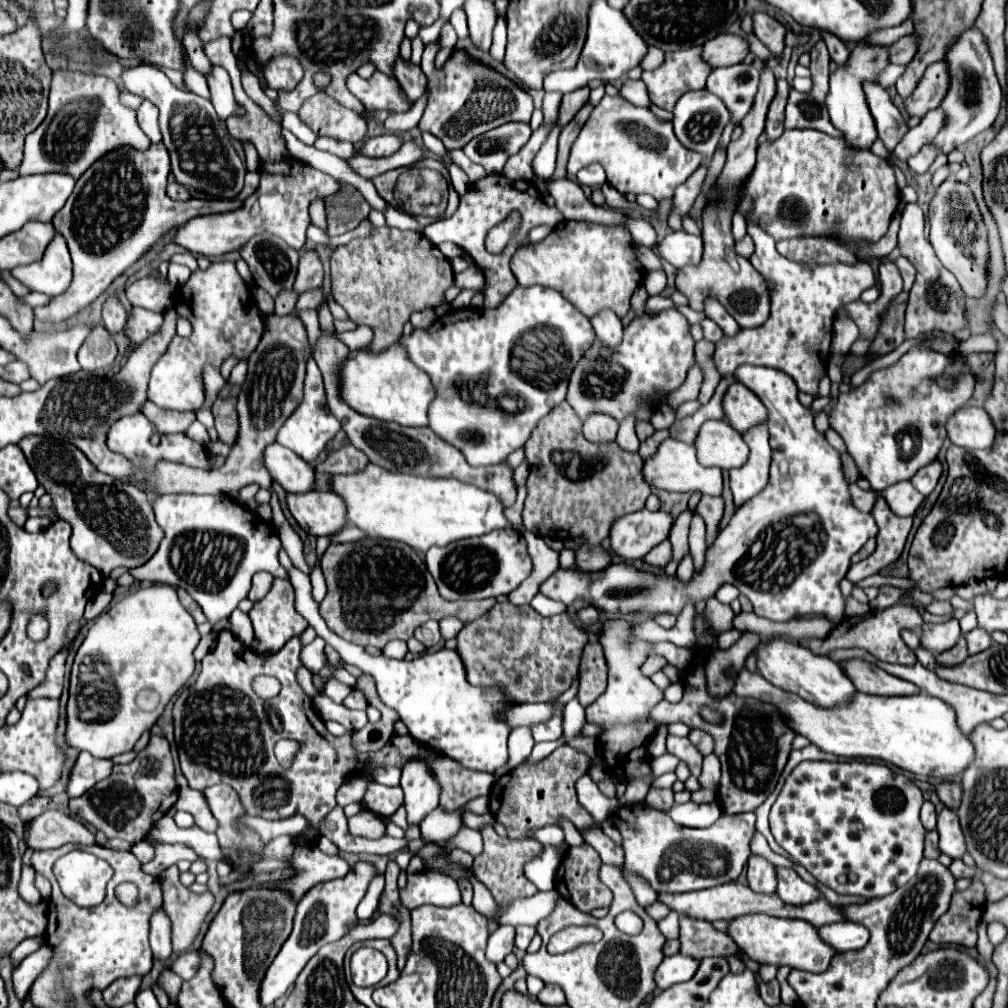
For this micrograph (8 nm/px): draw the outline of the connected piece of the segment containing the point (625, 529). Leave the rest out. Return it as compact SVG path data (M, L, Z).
M642 509L626 515L620 525L612 527L612 549L628 561L640 559L668 537L670 525L672 517L664 511L650 513L648 509Z

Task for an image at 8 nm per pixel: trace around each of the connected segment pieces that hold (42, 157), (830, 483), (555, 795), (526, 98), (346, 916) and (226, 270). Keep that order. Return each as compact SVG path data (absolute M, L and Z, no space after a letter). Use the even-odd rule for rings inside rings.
M56 71L52 75L50 109L42 125L26 137L24 161L20 175L32 173L72 173L76 179L116 145L132 145L148 149L150 139L142 133L136 121L136 111L122 105L122 85L104 75L84 75L78 71Z
M740 365L734 377L752 389L768 409L772 447L770 481L768 489L744 503L730 525L708 545L702 569L694 571L692 579L684 583L676 575L668 575L662 567L638 569L630 563L612 563L602 571L582 571L576 565L568 569L560 567L540 585L542 595L566 607L584 601L584 605L594 605L616 617L626 613L646 617L672 613L678 617L688 603L696 607L700 601L714 597L724 583L732 583L750 599L754 613L770 621L788 623L794 617L816 615L838 623L844 617L840 581L850 567L850 557L868 539L876 537L876 521L870 513L854 507L840 453L814 427L812 411L796 397L796 383L776 369L754 365ZM772 525L820 525L820 549L798 551L794 557L774 557Z
M564 745L560 747L558 751L550 753L548 759L540 761L540 765L532 765L530 769L526 769L526 765L518 765L516 769L512 769L510 773L502 775L496 785L492 787L492 793L490 793L490 813L494 815L494 819L498 819L500 823L506 825L508 829L508 837L510 839L524 839L526 833L530 829L536 829L536 827L542 827L542 825L554 825L560 817L566 817L570 819L578 831L586 831L590 829L596 821L580 807L580 803L576 801L576 781L586 775L590 769L590 757L586 753L580 753L576 751L574 747L570 745Z
M432 43L426 45L422 55L422 69L424 75L428 77L430 97L420 119L420 131L436 135L446 145L446 149L462 149L474 137L490 129L496 129L498 125L512 121L530 123L534 105L532 97L526 91L516 87L510 79L502 77L500 73L470 61L464 53L452 53L446 65L440 71L436 71L434 69L436 51L438 45Z
M356 861L356 865L350 869L350 873L342 879L332 879L332 881L322 881L314 885L298 903L296 915L294 915L294 929L286 943L282 945L280 953L268 967L268 973L264 977L264 987L260 987L260 1001L264 1005L272 1005L278 997L286 995L286 991L294 985L298 973L304 969L304 965L316 955L316 951L332 941L338 941L344 937L352 927L358 925L356 917L356 907L362 901L362 897L368 891L370 881L380 875L376 867L368 861Z
M230 261L212 263L206 271L194 271L188 283L180 289L176 311L192 323L194 333L186 339L174 337L172 345L152 367L148 399L166 409L196 411L204 403L204 391L200 383L202 365L212 361L216 367L220 367L228 355L248 357L262 337L264 321L252 293Z

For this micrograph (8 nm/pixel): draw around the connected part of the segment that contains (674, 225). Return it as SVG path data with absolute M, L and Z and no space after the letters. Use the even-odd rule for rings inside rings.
M708 163L700 165L692 173L692 177L684 185L680 185L680 189L676 189L676 193L674 193L674 207L672 207L670 215L668 215L668 225L670 225L672 231L680 231L682 229L682 219L680 217L684 213L688 213L688 209L694 203L694 199L698 197L700 187L702 187L702 181L706 177L706 171L708 171Z

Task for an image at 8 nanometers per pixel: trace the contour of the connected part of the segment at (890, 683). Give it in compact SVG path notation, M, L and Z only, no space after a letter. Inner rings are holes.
M852 659L842 663L848 677L860 693L868 695L882 695L882 697L904 697L904 695L918 695L920 689L910 681L892 677L890 673L882 671L880 667L866 663L862 659Z

